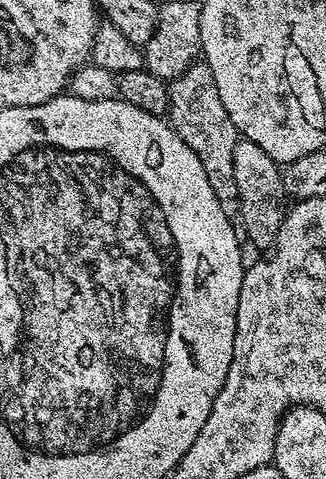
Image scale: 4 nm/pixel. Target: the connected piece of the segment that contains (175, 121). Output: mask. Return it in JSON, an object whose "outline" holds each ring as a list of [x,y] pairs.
{"outline":[[[195,61],[193,66],[178,78],[169,83],[169,109],[168,122],[192,152],[200,156],[200,164],[204,164],[204,172],[208,176],[208,185],[212,192],[216,192],[216,200],[220,200],[220,208],[231,216],[238,214],[238,189],[236,188],[236,144],[240,135],[236,124],[232,124],[232,116],[228,116],[228,108],[224,108],[224,100],[220,100],[220,88],[216,88],[216,76],[212,76],[212,68],[206,66],[205,61]]]}

